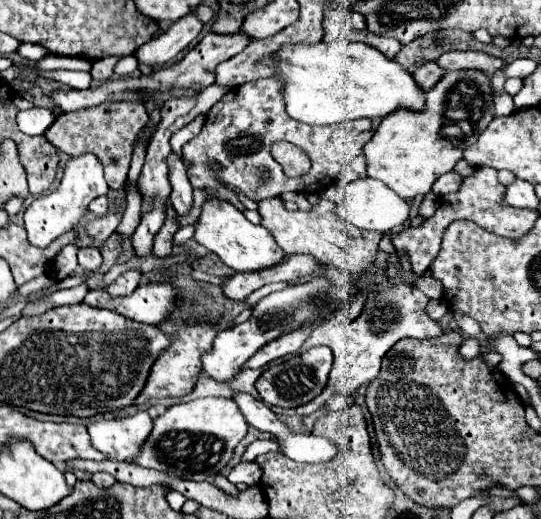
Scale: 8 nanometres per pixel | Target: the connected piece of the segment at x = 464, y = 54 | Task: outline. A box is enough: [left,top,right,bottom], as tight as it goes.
[436,51,504,75]

